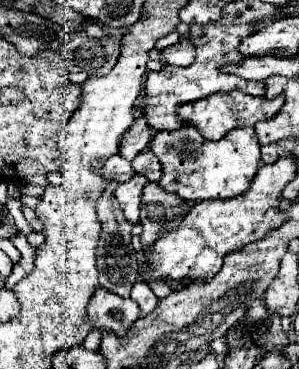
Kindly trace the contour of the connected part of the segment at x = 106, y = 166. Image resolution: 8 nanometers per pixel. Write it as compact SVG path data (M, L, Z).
M114 154L114 156L110 156L110 158L102 164L100 174L102 174L102 176L106 176L108 180L128 182L128 180L134 176L134 170L132 170L130 160L122 158L120 154Z

